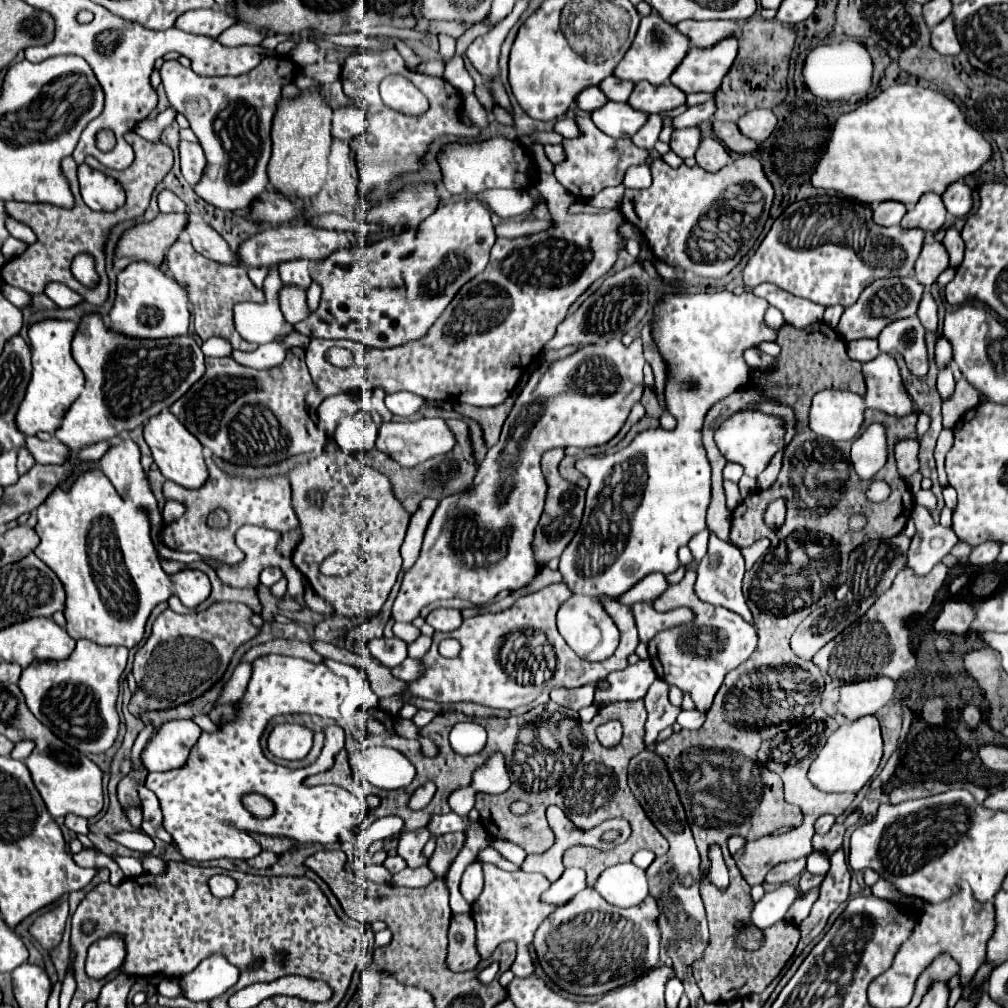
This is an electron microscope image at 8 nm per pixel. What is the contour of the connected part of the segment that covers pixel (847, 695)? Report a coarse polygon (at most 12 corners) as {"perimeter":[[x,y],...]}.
{"perimeter":[[885,676],[843,684],[837,712],[849,720],[891,702],[895,682]]}

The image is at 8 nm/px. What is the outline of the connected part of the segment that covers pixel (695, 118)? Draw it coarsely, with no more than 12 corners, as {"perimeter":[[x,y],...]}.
{"perimeter":[[713,102],[687,108],[671,120],[675,130],[693,128],[709,120]]}

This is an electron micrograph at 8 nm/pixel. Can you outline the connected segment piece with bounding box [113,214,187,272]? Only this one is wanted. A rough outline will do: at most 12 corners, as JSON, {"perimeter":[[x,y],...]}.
{"perimeter":[[159,214],[127,228],[113,252],[115,272],[133,260],[159,266],[185,214]]}

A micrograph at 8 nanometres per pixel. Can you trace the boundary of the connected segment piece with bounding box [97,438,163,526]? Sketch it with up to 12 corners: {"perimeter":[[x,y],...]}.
{"perimeter":[[131,438],[111,444],[97,464],[127,502],[161,526],[155,496]]}

